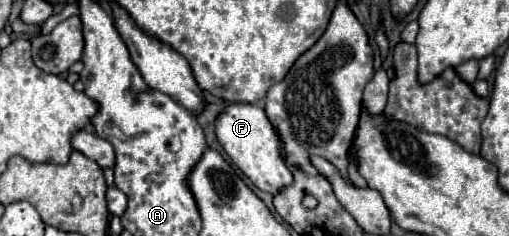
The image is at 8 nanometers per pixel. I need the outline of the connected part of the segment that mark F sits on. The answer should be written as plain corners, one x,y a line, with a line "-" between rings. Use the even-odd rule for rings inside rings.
229,104
215,120
215,134
223,150
235,162
235,166
259,188
277,194
283,186
291,184
293,176
285,166
279,152
279,138
265,114
257,104

